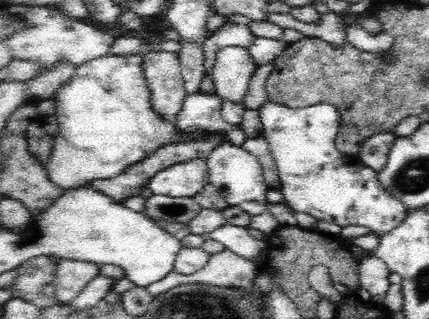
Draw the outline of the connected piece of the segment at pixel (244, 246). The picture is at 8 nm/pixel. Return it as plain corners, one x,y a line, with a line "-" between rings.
226,224
209,232
208,236
224,244
224,248
244,257
244,259
256,259
262,251
266,251
269,246
267,239
258,240
250,236
248,227
238,227
238,225

